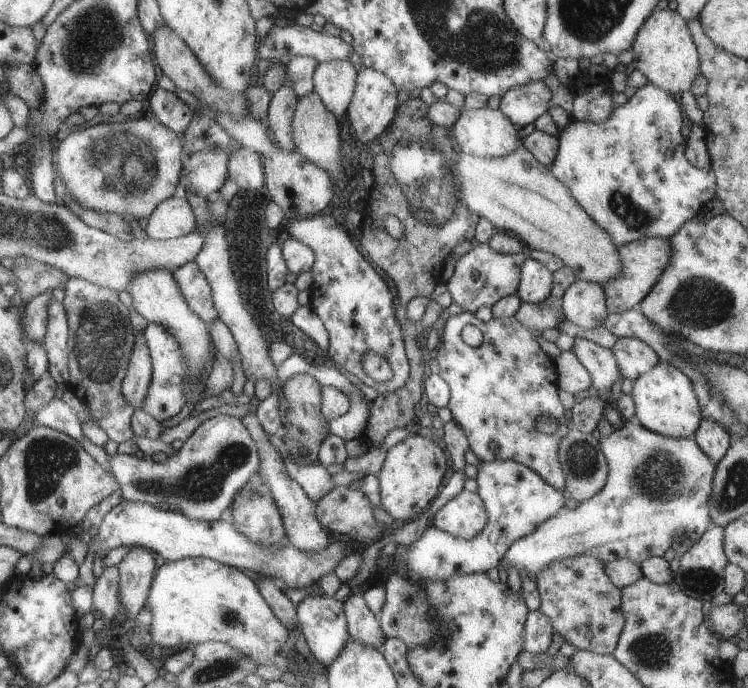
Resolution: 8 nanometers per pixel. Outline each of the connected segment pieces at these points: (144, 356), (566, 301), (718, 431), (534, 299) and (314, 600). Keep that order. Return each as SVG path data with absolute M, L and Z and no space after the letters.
M143 334L135 336L130 365L122 382L122 394L135 411L141 410L148 396L152 377L151 358L146 338Z
M576 279L561 300L563 314L581 328L597 328L608 316L605 291L600 284Z
M702 418L694 440L704 454L717 464L727 454L732 438L732 434L720 422Z
M527 257L521 265L517 296L526 303L538 305L551 298L553 273L538 260Z
M326 595L308 596L297 604L297 610L298 623L306 637L312 655L322 666L328 668L330 664L334 664L334 660L338 658L340 650L350 640L346 612L344 612L344 602L340 602L334 598L327 598Z

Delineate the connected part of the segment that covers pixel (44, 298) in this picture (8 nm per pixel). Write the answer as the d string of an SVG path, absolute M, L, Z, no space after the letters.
M44 292L32 300L28 301L24 316L22 316L22 324L26 336L31 342L43 344L48 322L48 304L50 304L50 292Z

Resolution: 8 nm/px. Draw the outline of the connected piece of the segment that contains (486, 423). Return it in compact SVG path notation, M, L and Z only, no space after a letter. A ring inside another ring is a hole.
M463 311L458 316L448 318L442 332L443 342L438 344L438 365L440 376L451 389L448 410L452 412L453 420L462 428L468 438L469 449L474 452L481 463L498 460L512 460L534 470L543 480L553 488L565 492L566 478L558 460L558 444L570 432L571 421L566 418L566 410L559 398L558 374L554 360L544 354L536 337L521 324L515 316L496 318L482 322L476 314ZM466 325L474 325L484 336L478 348L468 346L461 338L461 331ZM542 416L554 416L558 420L558 432L544 434L536 428L536 420ZM490 444L496 444L496 450Z

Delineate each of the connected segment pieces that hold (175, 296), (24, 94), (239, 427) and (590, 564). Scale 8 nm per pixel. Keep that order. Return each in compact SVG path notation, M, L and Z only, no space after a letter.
M144 270L138 272L130 284L128 284L128 293L133 299L132 308L139 314L142 314L148 323L157 323L164 326L178 342L178 350L182 354L182 362L188 366L188 372L192 380L197 381L198 376L204 374L206 362L212 354L213 341L209 334L209 325L198 318L182 296L178 282L174 280L170 270Z
M16 63L16 66L5 68L4 75L8 76L8 82L10 82L9 91L16 94L18 98L22 98L28 104L28 108L34 110L38 104L42 104L42 96L46 90L32 64Z
M221 414L212 420L202 422L194 430L194 434L184 442L182 448L162 464L118 452L108 456L108 460L111 471L120 484L123 499L149 503L156 507L169 504L192 520L206 520L206 522L222 519L224 510L231 507L232 500L250 480L250 476L258 472L260 463L257 444L246 426L238 418Z
M588 554L550 562L537 574L542 600L539 610L550 618L552 628L566 643L574 645L578 650L613 655L624 628L625 617L621 589L612 584L604 572L604 564L600 558Z

